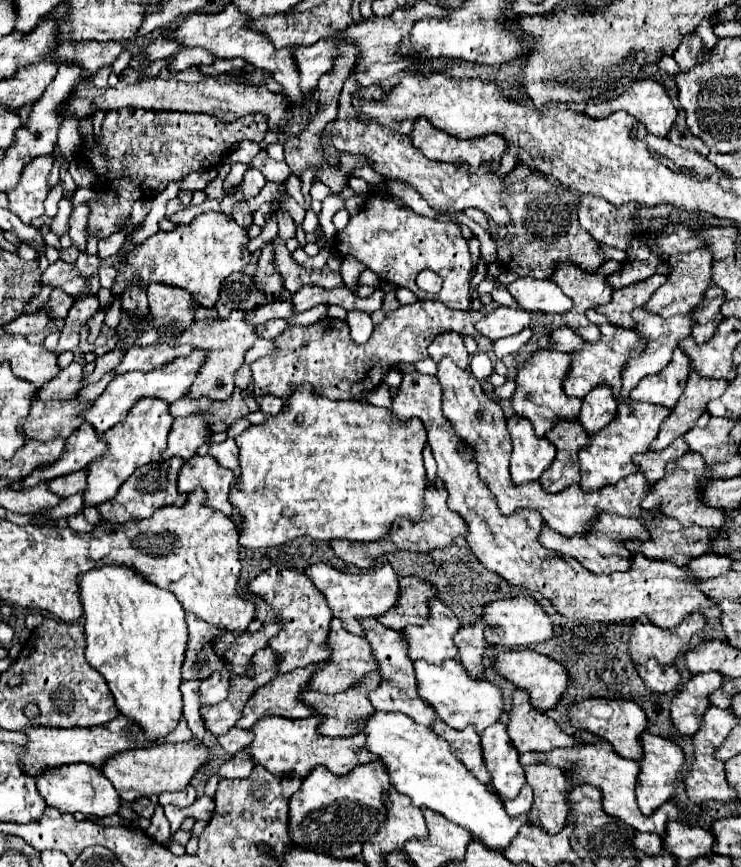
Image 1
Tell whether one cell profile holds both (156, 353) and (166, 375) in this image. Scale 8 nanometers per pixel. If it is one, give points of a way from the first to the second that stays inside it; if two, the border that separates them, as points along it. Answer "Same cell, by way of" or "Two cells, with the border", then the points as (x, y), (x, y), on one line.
Two cells, with the border (117, 375), (125, 375), (127, 372), (132, 371), (151, 371), (152, 369), (160, 368), (165, 364), (171, 363), (175, 358), (189, 355), (192, 349)

